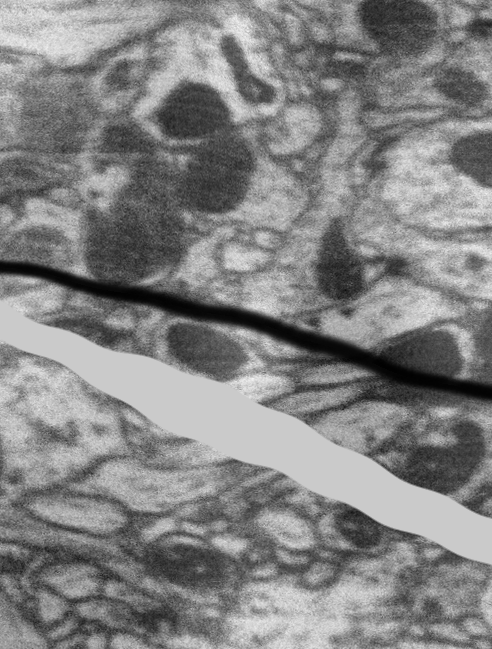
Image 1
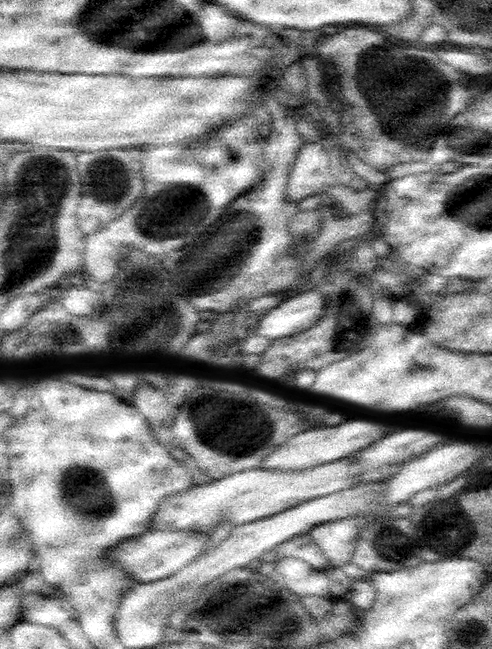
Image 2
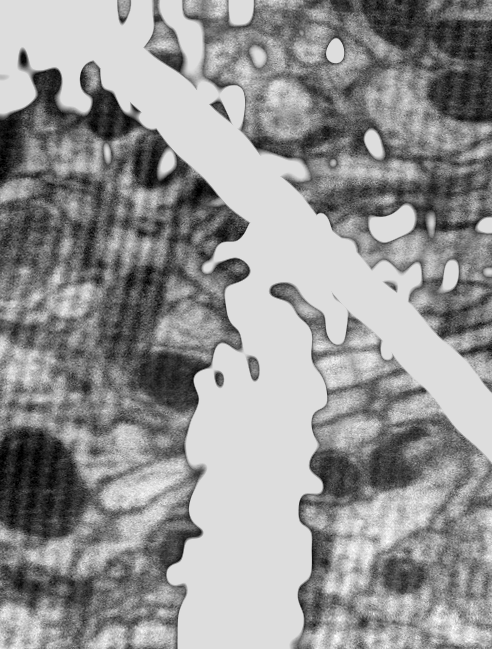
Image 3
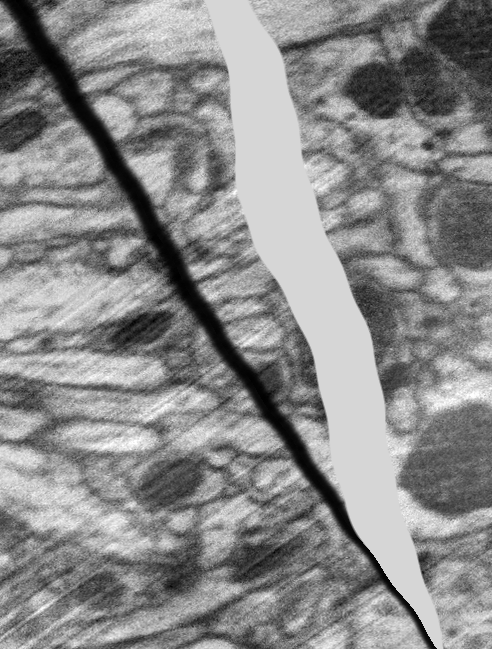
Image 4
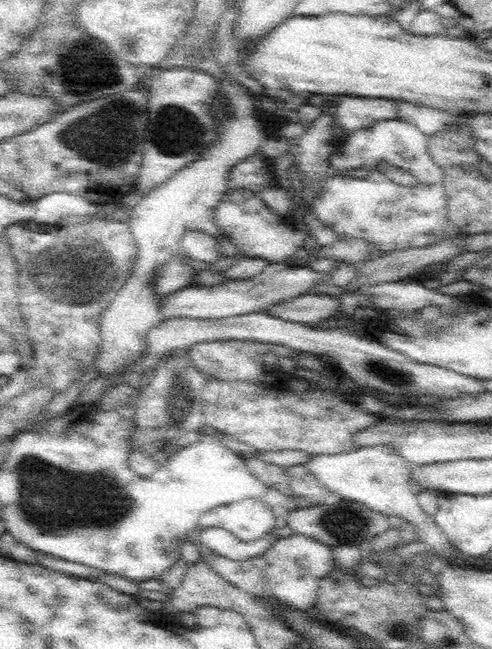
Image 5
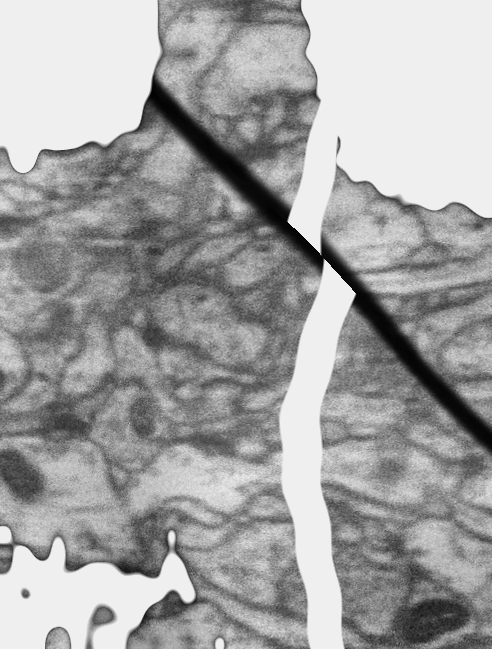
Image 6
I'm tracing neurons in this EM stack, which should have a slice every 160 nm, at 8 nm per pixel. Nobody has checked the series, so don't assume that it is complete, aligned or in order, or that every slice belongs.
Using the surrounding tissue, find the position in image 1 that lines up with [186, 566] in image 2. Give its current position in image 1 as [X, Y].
[142, 527]

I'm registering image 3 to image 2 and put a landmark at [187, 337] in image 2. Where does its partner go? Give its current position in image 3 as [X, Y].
[143, 227]

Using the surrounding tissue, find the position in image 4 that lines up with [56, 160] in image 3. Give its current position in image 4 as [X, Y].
[435, 142]

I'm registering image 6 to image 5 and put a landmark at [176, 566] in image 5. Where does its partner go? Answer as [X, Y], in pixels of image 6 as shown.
[150, 557]

